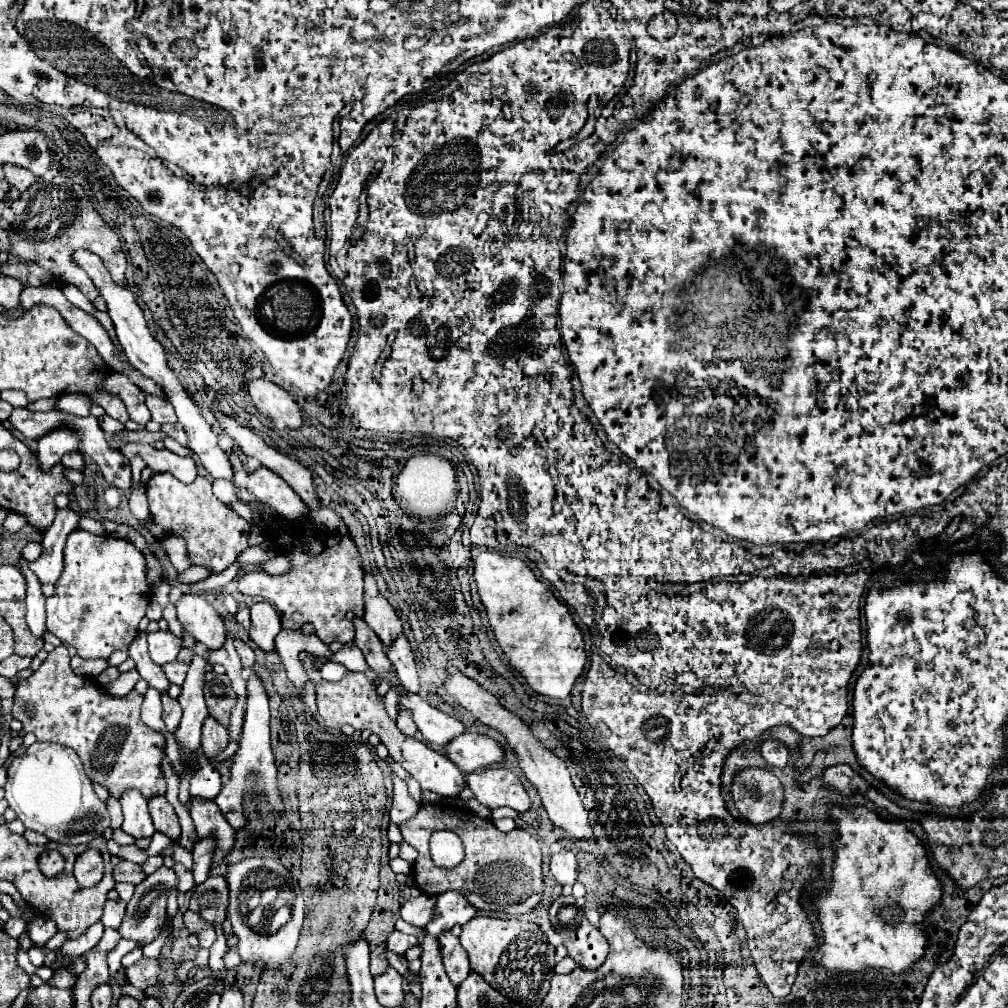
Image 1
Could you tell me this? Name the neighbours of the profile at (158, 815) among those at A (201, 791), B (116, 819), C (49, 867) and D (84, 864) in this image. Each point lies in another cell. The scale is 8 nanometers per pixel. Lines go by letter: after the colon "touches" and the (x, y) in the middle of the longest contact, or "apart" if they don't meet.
A: apart
B: apart
C: apart
D: apart

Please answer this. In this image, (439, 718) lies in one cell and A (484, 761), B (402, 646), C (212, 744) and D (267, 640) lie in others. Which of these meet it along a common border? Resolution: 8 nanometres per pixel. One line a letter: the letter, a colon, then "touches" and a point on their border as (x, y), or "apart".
A: touches (454, 737)
B: touches (402, 683)
C: apart
D: apart

